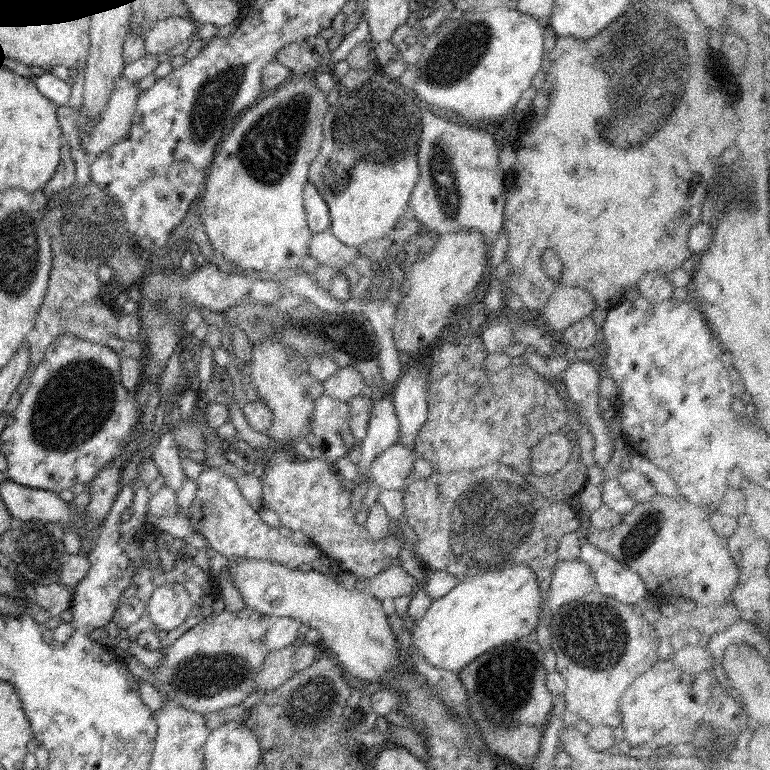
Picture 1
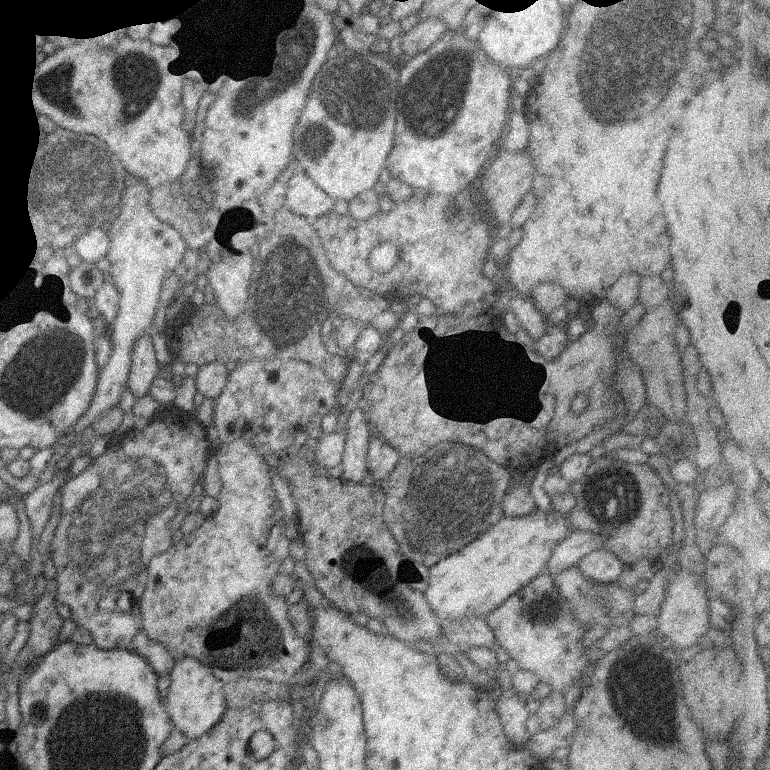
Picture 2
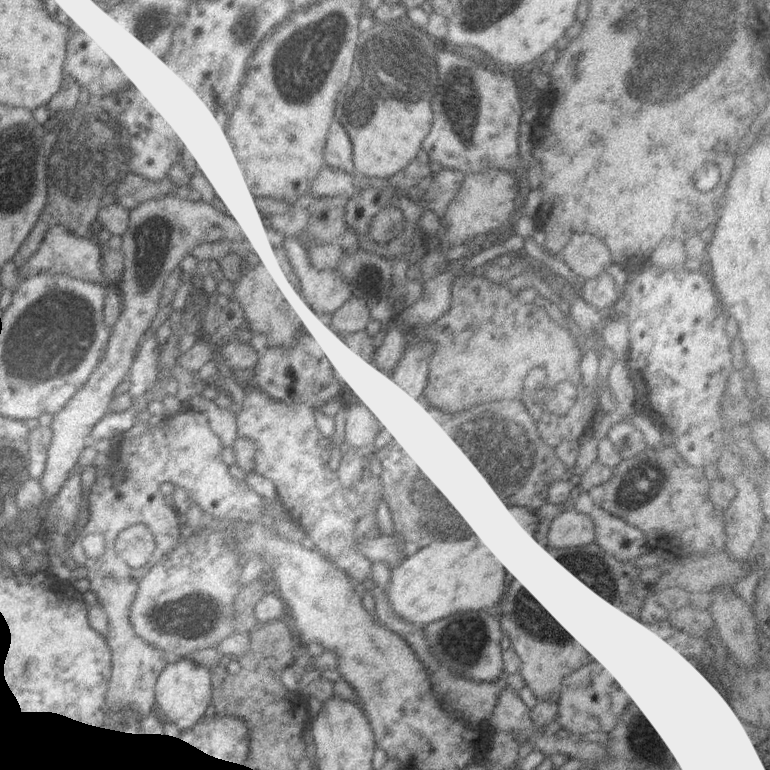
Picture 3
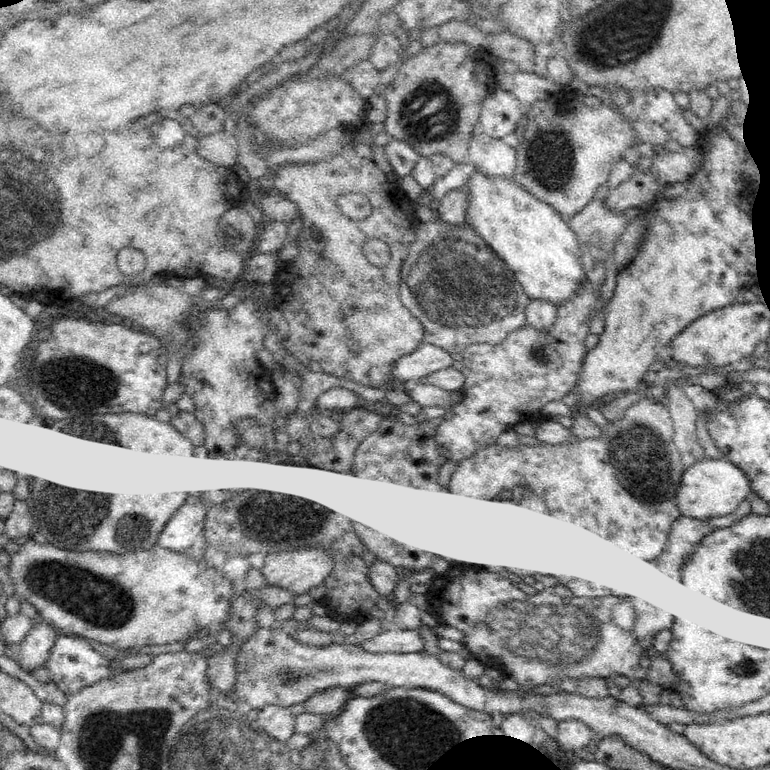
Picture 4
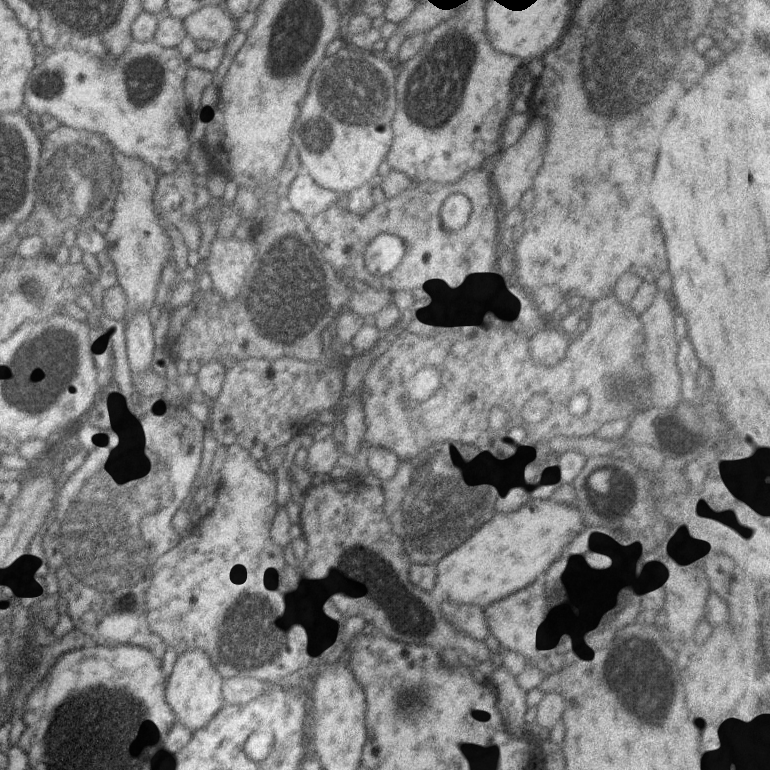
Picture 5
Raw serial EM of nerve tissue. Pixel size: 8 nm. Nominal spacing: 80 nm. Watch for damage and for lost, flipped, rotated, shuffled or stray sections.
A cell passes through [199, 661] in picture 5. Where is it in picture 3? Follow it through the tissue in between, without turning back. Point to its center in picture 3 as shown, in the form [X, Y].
[184, 691]

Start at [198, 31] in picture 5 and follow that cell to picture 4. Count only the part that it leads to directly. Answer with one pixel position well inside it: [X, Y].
[34, 652]

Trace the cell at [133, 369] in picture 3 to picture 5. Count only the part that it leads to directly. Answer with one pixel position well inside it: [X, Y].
[140, 345]

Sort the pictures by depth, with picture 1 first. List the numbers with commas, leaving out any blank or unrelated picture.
1, 3, 4, 2, 5

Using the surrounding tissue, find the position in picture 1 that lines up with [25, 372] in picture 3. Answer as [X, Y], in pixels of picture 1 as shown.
[48, 443]

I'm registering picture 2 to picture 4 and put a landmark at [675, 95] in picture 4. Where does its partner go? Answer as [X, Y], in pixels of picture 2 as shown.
[578, 748]

